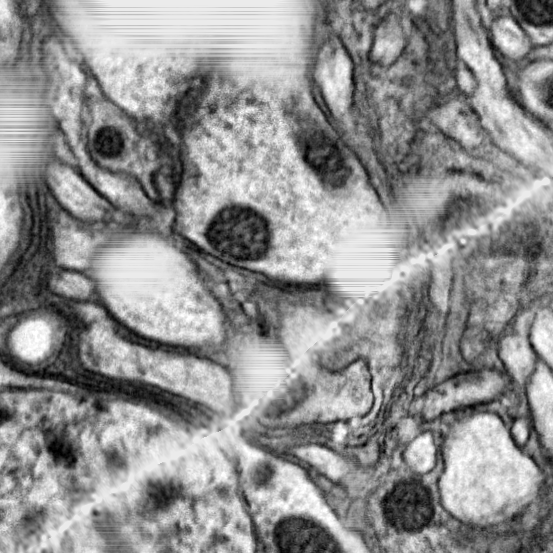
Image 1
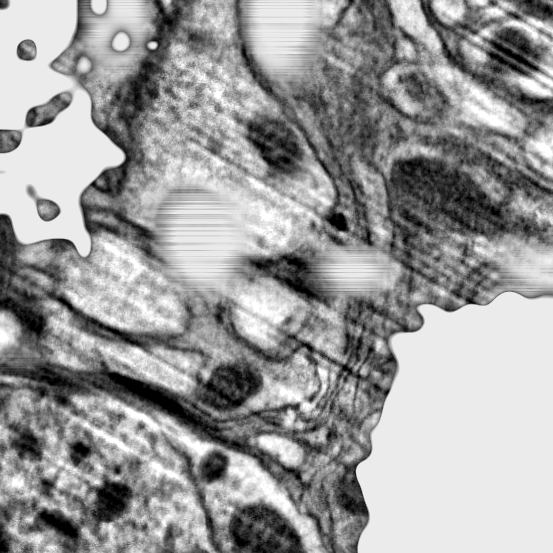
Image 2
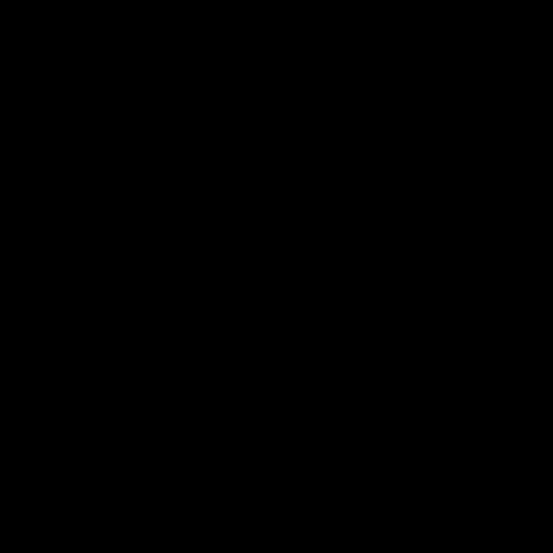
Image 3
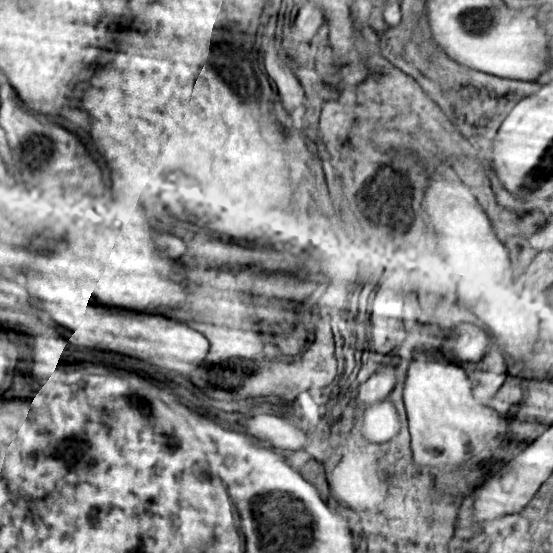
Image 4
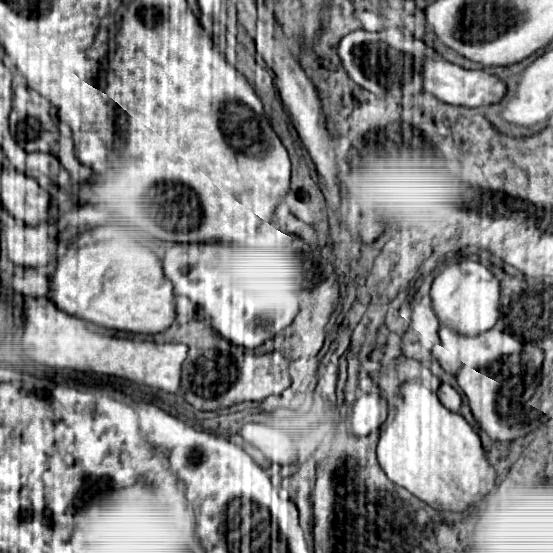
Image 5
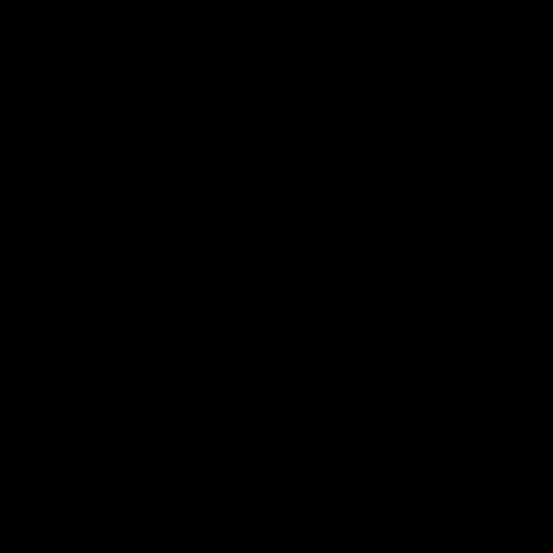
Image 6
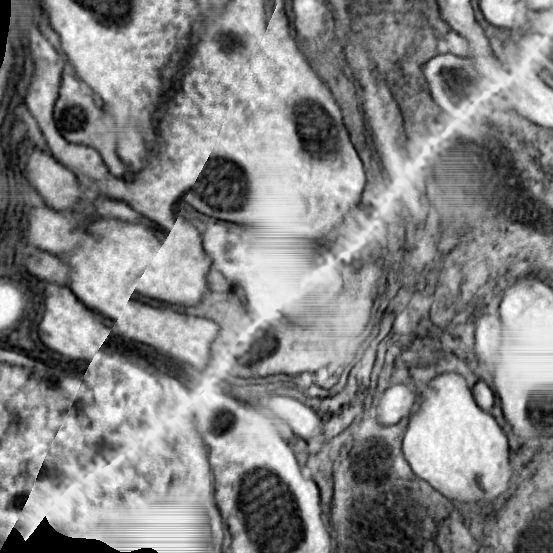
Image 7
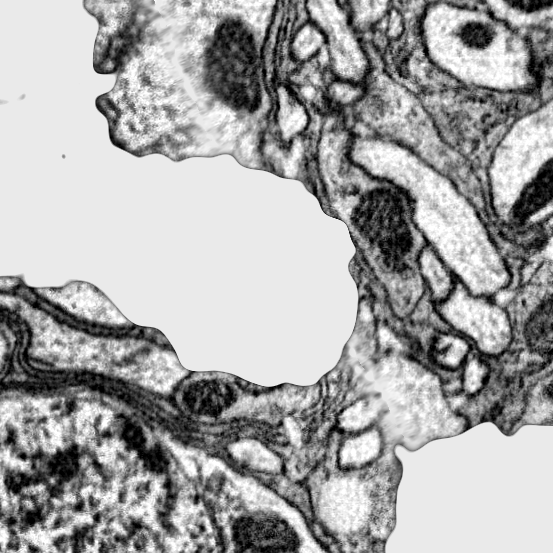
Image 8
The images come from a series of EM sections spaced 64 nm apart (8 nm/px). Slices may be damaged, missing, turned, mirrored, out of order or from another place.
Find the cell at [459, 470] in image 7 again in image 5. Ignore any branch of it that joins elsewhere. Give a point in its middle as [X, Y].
[431, 451]

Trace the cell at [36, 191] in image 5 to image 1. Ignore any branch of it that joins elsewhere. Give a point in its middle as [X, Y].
[84, 204]

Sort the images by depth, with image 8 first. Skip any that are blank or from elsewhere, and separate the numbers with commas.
8, 4, 1, 2, 7, 5

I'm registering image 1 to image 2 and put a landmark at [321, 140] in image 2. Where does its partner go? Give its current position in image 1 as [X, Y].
[377, 167]

